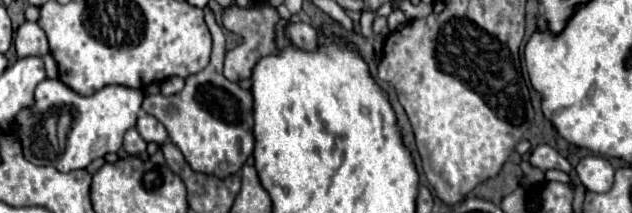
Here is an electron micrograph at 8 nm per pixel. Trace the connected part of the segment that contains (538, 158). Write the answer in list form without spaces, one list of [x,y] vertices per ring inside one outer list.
[[[539,144],[533,152],[531,152],[531,164],[541,168],[541,170],[563,170],[563,172],[569,172],[571,170],[571,164],[551,146],[547,144]]]

